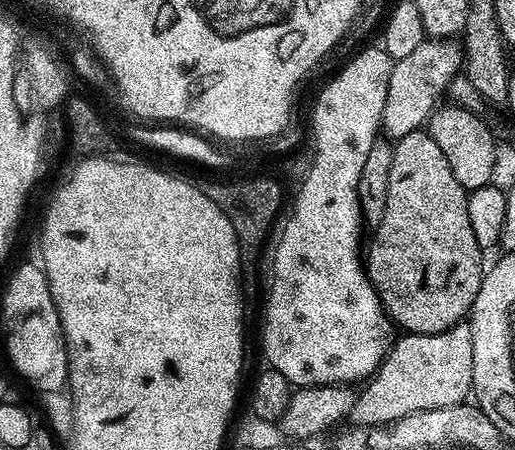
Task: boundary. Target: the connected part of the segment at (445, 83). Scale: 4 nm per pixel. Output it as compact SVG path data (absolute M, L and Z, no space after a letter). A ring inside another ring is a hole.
M424 41L416 45L413 53L408 53L408 57L397 60L392 69L392 77L388 81L388 101L384 101L384 113L382 114L381 130L385 132L391 140L397 141L402 136L419 130L429 120L436 110L437 101L441 95L447 94L450 82L459 78L464 67L464 51L458 47L454 41Z

